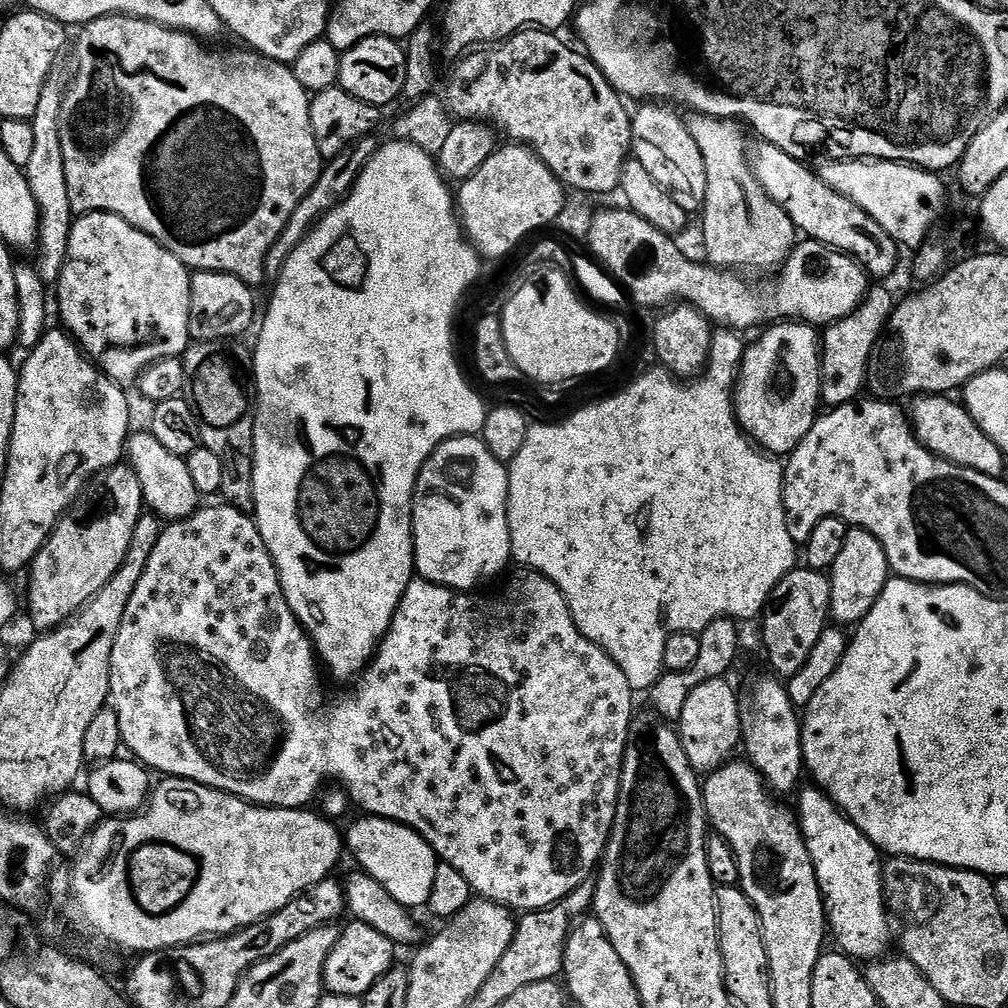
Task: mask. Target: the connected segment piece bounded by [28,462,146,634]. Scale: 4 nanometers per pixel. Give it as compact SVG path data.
M127 462L113 465L85 487L76 503L60 517L56 529L48 535L48 540L30 565L32 578L28 582L28 612L37 633L51 632L65 624L96 597L98 590L102 590L110 578L114 578L130 550L134 526L138 526L138 518L145 508L142 482L138 482L138 474Z

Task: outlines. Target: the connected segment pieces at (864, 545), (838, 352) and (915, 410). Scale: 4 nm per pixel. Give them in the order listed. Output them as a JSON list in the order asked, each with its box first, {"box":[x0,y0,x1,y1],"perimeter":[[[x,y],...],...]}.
[{"box":[830,527,890,626],"perimeter":[[[849,527],[846,542],[838,553],[838,562],[830,569],[830,613],[831,619],[840,626],[855,626],[864,616],[888,585],[890,569],[886,550],[882,550],[882,542],[861,528]]]},{"box":[820,287,894,409],"perimeter":[[[869,287],[868,295],[849,316],[837,324],[827,325],[822,332],[820,357],[820,399],[829,409],[850,404],[865,391],[868,366],[892,317],[894,299],[884,288]]]},{"box":[910,394,1006,480],"perimeter":[[[921,394],[911,401],[910,423],[922,447],[930,450],[935,456],[954,462],[963,468],[978,470],[978,474],[986,474],[995,480],[1005,474],[1004,460],[1006,454],[984,433],[974,422],[967,408],[956,404],[944,394]]]}]

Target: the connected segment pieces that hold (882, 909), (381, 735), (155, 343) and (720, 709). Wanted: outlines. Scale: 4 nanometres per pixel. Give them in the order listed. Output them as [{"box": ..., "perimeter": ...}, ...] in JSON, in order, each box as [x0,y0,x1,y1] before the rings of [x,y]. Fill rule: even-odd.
[{"box":[798,788,894,962],"perimeter":[[[806,788],[799,793],[798,823],[824,895],[827,927],[831,935],[832,932],[836,935],[839,951],[845,956],[857,962],[881,959],[889,951],[888,943],[894,940],[894,928],[886,907],[881,853],[822,789]]]},{"box":[110,502,634,914],"perimeter":[[[220,502],[217,508],[201,506],[185,520],[171,521],[161,531],[158,546],[154,546],[154,554],[150,554],[150,562],[146,562],[146,570],[142,570],[142,582],[138,582],[138,586],[134,586],[134,594],[130,594],[130,606],[126,606],[126,614],[122,618],[122,626],[118,630],[118,638],[114,638],[114,650],[110,654],[110,666],[112,667],[110,670],[110,706],[118,714],[118,726],[122,726],[123,747],[127,751],[129,748],[133,752],[129,753],[153,773],[164,772],[160,774],[168,778],[193,780],[199,784],[204,784],[207,788],[217,788],[219,792],[229,792],[231,796],[238,796],[250,804],[259,804],[266,808],[304,808],[311,805],[308,803],[315,798],[316,791],[318,791],[318,796],[321,789],[325,787],[323,784],[327,780],[337,780],[340,783],[337,785],[347,792],[349,801],[355,807],[357,804],[364,811],[361,813],[368,816],[379,816],[381,820],[394,820],[398,824],[405,824],[407,828],[418,833],[436,851],[437,857],[443,863],[454,866],[454,870],[458,870],[458,874],[462,874],[462,878],[466,878],[466,882],[470,882],[473,893],[479,899],[501,904],[502,907],[510,908],[516,914],[540,912],[544,908],[551,908],[553,904],[566,899],[579,884],[585,883],[597,871],[604,854],[605,843],[612,834],[612,823],[616,817],[616,807],[620,797],[620,771],[624,765],[624,751],[628,749],[628,732],[632,729],[634,719],[634,711],[632,712],[634,693],[630,682],[626,682],[626,674],[622,674],[622,670],[618,670],[618,662],[614,662],[614,658],[610,658],[610,654],[606,654],[598,645],[590,642],[590,638],[586,638],[578,630],[578,626],[570,614],[570,606],[566,606],[566,598],[562,598],[558,586],[554,586],[554,582],[550,582],[542,574],[531,570],[524,570],[519,574],[521,576],[514,577],[505,586],[504,592],[498,593],[497,596],[476,596],[480,594],[458,592],[455,588],[444,588],[441,584],[435,584],[429,580],[413,578],[406,586],[406,594],[400,599],[400,605],[394,614],[388,633],[381,640],[380,647],[376,649],[372,659],[368,661],[367,668],[355,681],[355,684],[357,683],[356,689],[345,700],[338,701],[329,712],[323,712],[320,709],[320,672],[322,676],[322,668],[318,663],[316,649],[312,646],[312,639],[308,637],[304,627],[300,625],[298,618],[292,613],[286,602],[286,594],[280,585],[280,572],[272,560],[266,542],[262,542],[262,534],[258,530],[255,519],[249,513],[240,512],[224,502]]]},{"box":[54,212,192,386],"perimeter":[[[85,212],[77,215],[72,221],[70,242],[68,243],[68,261],[64,263],[60,279],[54,285],[56,304],[60,307],[61,321],[59,320],[59,323],[68,335],[79,344],[85,356],[93,360],[113,382],[121,386],[129,386],[128,384],[135,385],[152,364],[172,357],[183,357],[184,353],[188,351],[190,347],[188,327],[190,326],[191,281],[192,272],[177,256],[170,254],[170,250],[163,248],[157,240],[150,238],[145,232],[138,230],[130,222],[126,222],[109,212]]]},{"box":[678,679,742,774],"perimeter":[[[727,679],[708,680],[700,686],[690,690],[685,706],[682,707],[682,714],[678,721],[678,731],[682,750],[686,750],[688,765],[698,774],[717,772],[722,765],[737,755],[742,744],[742,729],[740,727],[740,705],[741,697],[736,697],[736,692],[727,684]]]}]

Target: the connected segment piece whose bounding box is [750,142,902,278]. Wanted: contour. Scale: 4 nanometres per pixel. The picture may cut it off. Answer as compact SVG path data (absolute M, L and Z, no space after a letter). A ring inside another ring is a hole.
M760 142L757 145L757 148L753 147L750 152L752 173L756 175L768 197L774 202L778 202L778 206L782 206L782 210L786 210L788 217L796 223L797 229L807 239L829 244L830 247L837 248L848 256L853 256L868 271L869 277L888 276L895 270L896 263L900 260L900 252L902 253L901 245L897 244L894 238L890 238L890 234L886 234L886 230L882 230L882 226L878 226L878 222L874 222L874 218L870 218L870 214L866 214L866 210L862 210L850 198L846 198L835 192L830 186L826 186L826 182L822 182L813 169L811 172L803 164L803 159L786 154L786 150L773 144Z

